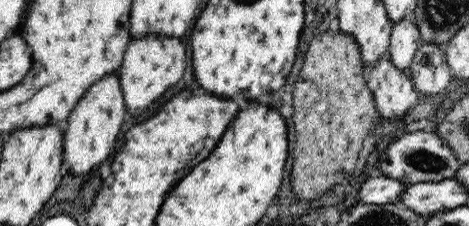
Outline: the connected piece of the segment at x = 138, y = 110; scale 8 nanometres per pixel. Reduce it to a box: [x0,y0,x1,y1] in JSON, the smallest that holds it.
[118,35,187,116]

